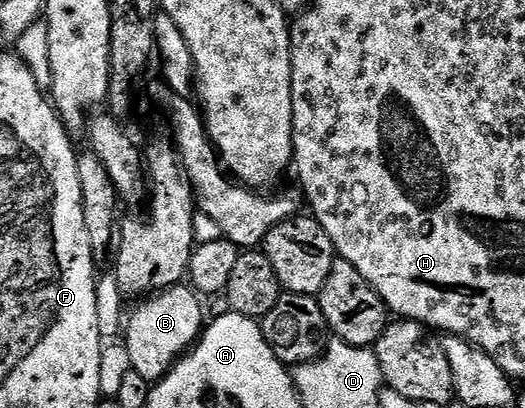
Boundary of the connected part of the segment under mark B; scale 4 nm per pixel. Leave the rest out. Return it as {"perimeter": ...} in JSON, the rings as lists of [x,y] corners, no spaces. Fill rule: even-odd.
{"perimeter":[[[189,284],[169,286],[156,294],[138,301],[137,306],[127,318],[123,330],[125,354],[129,357],[128,365],[145,377],[150,384],[156,384],[168,374],[178,358],[189,353],[197,345],[206,325],[205,310],[201,307],[202,299]]]}

